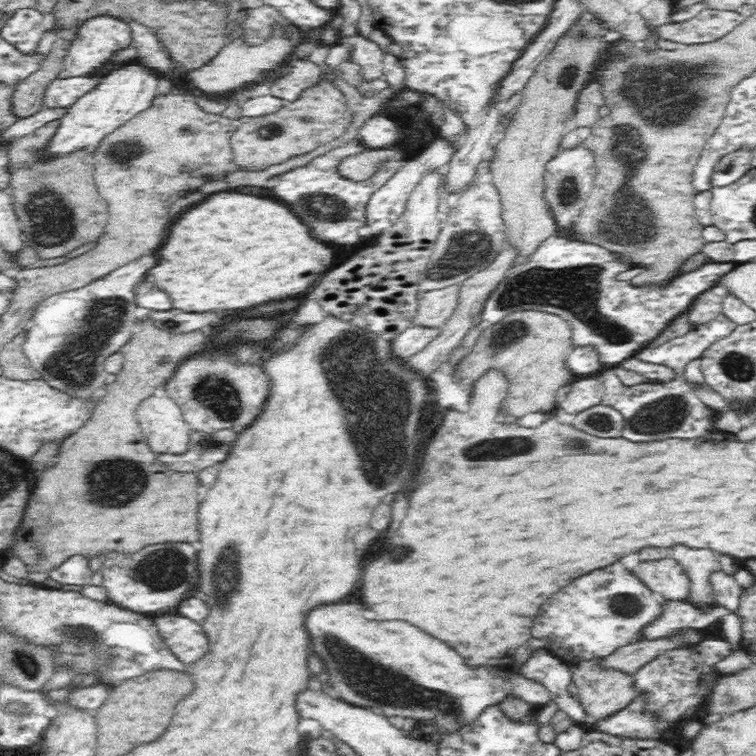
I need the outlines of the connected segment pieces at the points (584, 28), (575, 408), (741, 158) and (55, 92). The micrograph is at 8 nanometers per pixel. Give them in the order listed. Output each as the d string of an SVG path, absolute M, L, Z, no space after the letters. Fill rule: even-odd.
M582 16L576 26L557 42L550 56L539 64L535 75L525 84L520 108L518 112L514 112L503 139L495 146L495 155L490 162L489 171L494 176L494 186L498 188L502 198L502 218L506 222L507 239L521 250L522 258L517 262L528 256L530 252L534 252L534 248L542 240L559 233L554 219L550 216L548 203L543 198L545 188L542 186L544 186L546 165L559 154L562 139L574 130L572 124L568 122L568 116L577 101L578 93L591 81L594 64L606 49L602 38L594 37L600 28L598 21Z
M582 378L574 384L570 384L570 392L564 398L562 404L556 407L563 408L568 414L580 414L584 410L598 406L602 402L604 388L594 378Z
M738 151L722 158L712 175L713 187L724 188L744 178L753 169L752 156L750 151Z
M57 76L50 80L44 88L42 105L46 109L67 108L81 98L88 90L96 84L88 76L62 77Z

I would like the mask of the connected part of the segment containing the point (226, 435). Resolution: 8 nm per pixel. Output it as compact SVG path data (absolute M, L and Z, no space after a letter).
M221 429L214 433L192 431L188 448L184 448L184 452L156 452L154 460L162 462L170 470L197 474L201 469L218 466L225 460L236 438L237 429Z

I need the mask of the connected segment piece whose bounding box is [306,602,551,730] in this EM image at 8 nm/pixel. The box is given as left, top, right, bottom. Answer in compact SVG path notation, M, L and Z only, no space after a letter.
M338 602L338 604L324 604L324 606L316 606L316 608L312 608L312 610L308 612L308 616L306 616L306 630L308 630L310 640L312 640L312 644L314 644L314 646L310 646L310 648L312 648L312 652L314 652L314 654L318 654L320 657L323 664L323 670L328 675L328 679L331 681L331 684L333 684L333 693L335 693L337 698L346 700L350 704L372 709L372 712L379 715L385 715L386 717L402 716L404 718L418 718L420 721L435 720L440 726L447 728L447 730L451 730L454 728L460 728L466 720L472 720L472 718L478 716L478 714L480 714L486 706L490 706L490 704L499 704L500 700L502 700L502 696L504 696L504 694L508 694L511 689L513 694L518 695L520 698L536 707L541 707L551 699L550 691L548 691L547 688L540 682L525 680L524 678L521 678L521 676L518 676L512 678L512 680L506 683L506 681L502 679L502 674L506 671L506 668L472 668L470 666L466 666L466 664L464 664L464 660L462 660L462 658L460 658L460 656L458 656L458 654L456 654L450 646L442 644L440 640L434 640L432 636L426 636L422 630L418 630L418 628L414 628L414 626L406 624L406 622L398 622L398 620L388 620L388 622L370 622L370 620L364 620L364 616L370 616L370 614L364 614L364 608L362 608L360 604L354 604L354 602Z

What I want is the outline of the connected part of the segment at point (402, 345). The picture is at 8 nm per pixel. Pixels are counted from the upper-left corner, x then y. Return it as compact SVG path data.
M414 325L399 334L392 342L394 354L402 360L420 354L440 333L442 328Z

